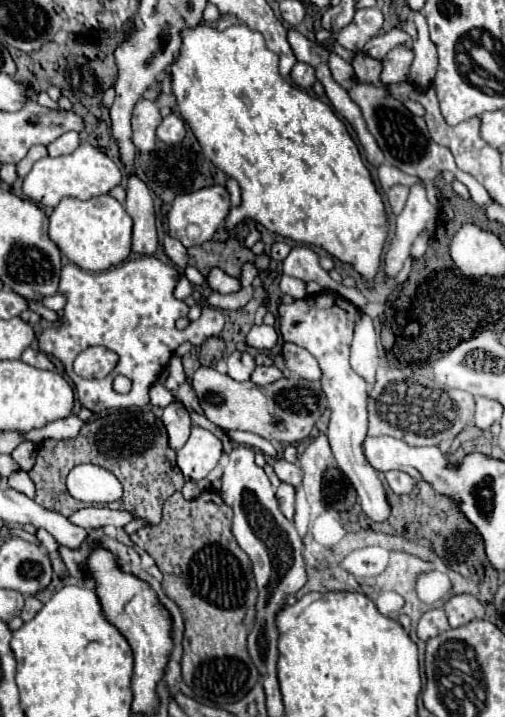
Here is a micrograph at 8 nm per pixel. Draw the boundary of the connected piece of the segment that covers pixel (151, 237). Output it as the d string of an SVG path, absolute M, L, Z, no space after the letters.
M130 176L128 178L128 196L124 202L126 212L134 220L134 232L132 232L132 252L140 256L152 256L158 248L158 234L156 234L156 214L154 214L154 202L146 188L146 184Z

